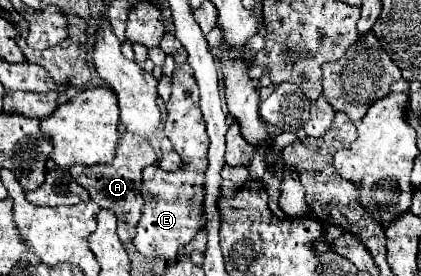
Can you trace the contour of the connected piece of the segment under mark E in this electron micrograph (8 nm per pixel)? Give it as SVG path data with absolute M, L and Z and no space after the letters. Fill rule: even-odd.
M183 63L173 71L173 93L167 101L167 121L165 135L175 145L175 151L183 159L183 167L176 172L163 171L157 164L147 166L143 173L141 193L145 197L143 215L137 225L137 235L133 245L145 257L175 257L181 245L187 245L197 231L205 227L205 165L207 165L207 149L209 137L205 133L205 121L201 117L201 109L197 105L197 83L193 77L193 69Z

